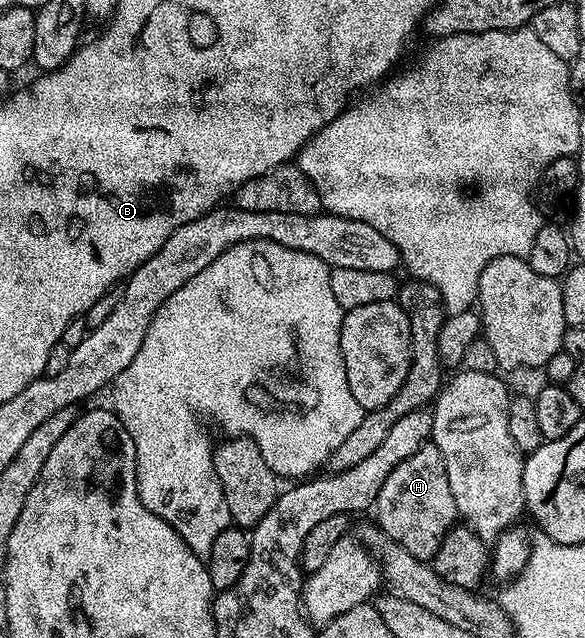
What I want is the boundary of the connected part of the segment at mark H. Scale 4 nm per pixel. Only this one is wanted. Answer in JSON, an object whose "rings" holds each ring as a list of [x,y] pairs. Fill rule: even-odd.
{"rings":[[[434,443],[421,446],[405,459],[405,463],[393,467],[393,475],[385,479],[385,487],[381,487],[377,495],[374,513],[385,538],[396,541],[419,561],[430,562],[434,558],[439,538],[444,537],[459,517],[457,503],[453,503],[453,491],[449,491],[445,459]]]}

